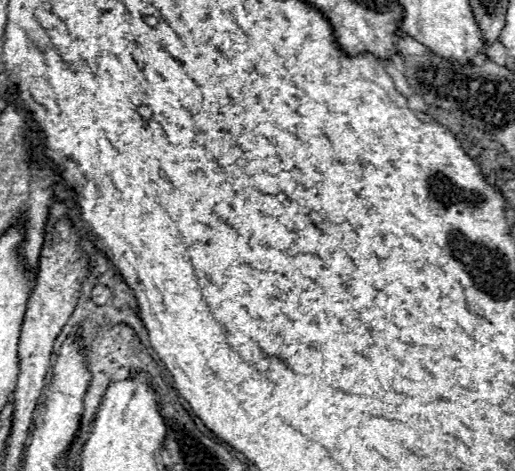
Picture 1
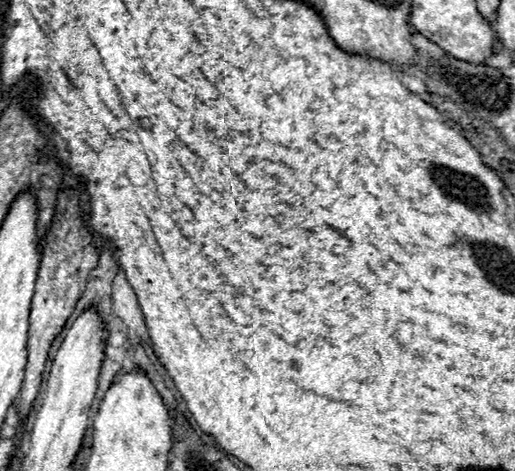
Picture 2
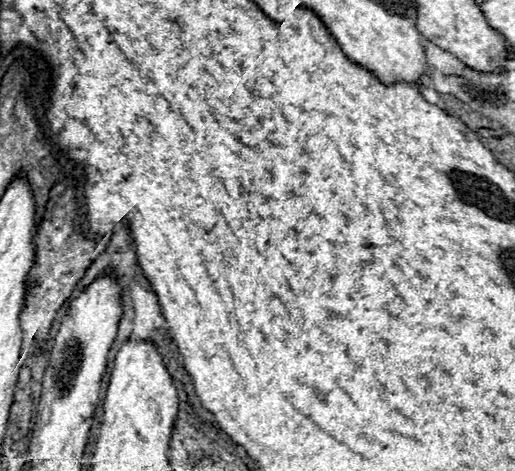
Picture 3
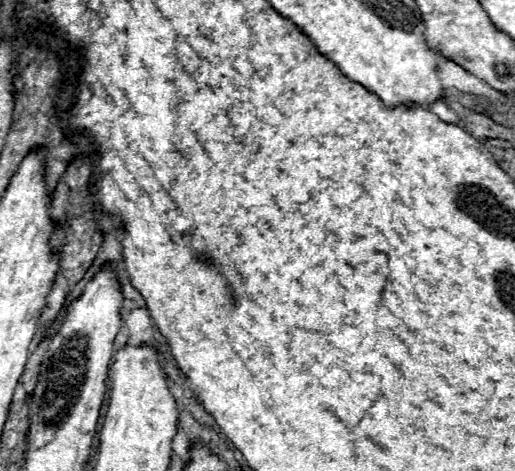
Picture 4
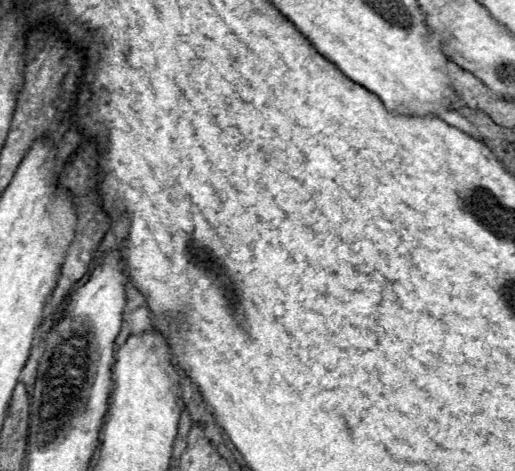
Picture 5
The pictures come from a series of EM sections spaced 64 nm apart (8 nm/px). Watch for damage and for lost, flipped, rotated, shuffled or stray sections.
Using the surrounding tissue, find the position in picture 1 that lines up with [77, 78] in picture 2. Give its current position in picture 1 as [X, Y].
[76, 61]

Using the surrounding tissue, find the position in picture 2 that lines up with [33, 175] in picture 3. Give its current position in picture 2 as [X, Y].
[42, 172]

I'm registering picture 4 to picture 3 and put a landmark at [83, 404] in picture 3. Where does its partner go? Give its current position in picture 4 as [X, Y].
[77, 423]

